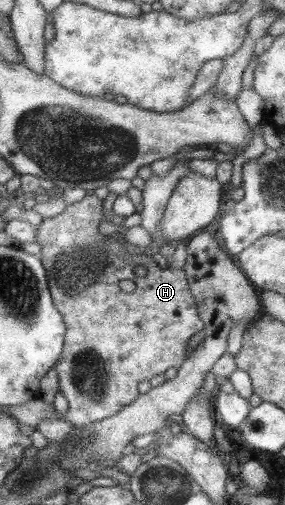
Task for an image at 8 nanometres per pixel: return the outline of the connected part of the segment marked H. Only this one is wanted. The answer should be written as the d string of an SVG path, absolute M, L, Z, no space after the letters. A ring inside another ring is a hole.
M95 194L86 195L81 201L69 204L61 213L53 217L44 218L44 220L36 226L35 234L35 242L41 245L42 250L38 256L47 274L47 283L49 284L48 288L50 289L52 300L54 301L55 307L63 314L63 321L66 325L63 353L61 353L61 357L54 365L59 378L59 391L67 398L69 405L64 417L69 423L79 427L92 424L94 421L101 421L106 417L111 417L119 412L123 406L135 401L140 396L139 390L137 390L139 382L149 381L152 377L155 377L155 375L164 373L169 367L179 369L181 364L186 360L185 356L189 350L189 339L204 328L203 320L198 314L197 302L190 292L185 272L182 269L178 269L177 271L170 268L162 269L157 266L152 255L127 253L125 250L126 240L123 236L115 236L115 234L112 234L111 240L109 240L109 236L101 234L99 227L101 227L101 221L103 221L103 214L103 200L96 197ZM138 265L143 265L147 268L148 272L146 276L139 278L134 274L133 269ZM123 279L131 279L131 281L134 281L136 285L135 290L131 292L123 291L119 286Z

